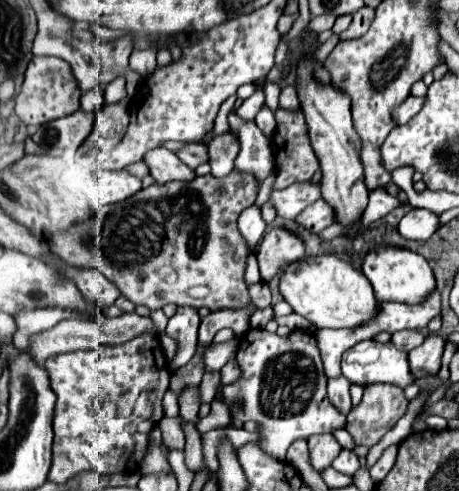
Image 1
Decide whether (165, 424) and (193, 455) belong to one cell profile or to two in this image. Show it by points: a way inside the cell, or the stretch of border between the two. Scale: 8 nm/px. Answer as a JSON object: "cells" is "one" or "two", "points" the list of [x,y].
{"cells":"two","points":[[183,450],[183,448],[185,447],[185,434],[182,428],[182,423],[185,420]]}

